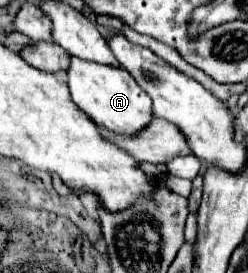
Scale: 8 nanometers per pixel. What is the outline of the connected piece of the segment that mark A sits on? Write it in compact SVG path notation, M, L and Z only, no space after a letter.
M71 57L67 69L67 81L73 103L97 125L107 127L115 133L135 133L153 119L151 97L135 83L131 73L123 67L107 67L105 63L87 63L85 59Z

